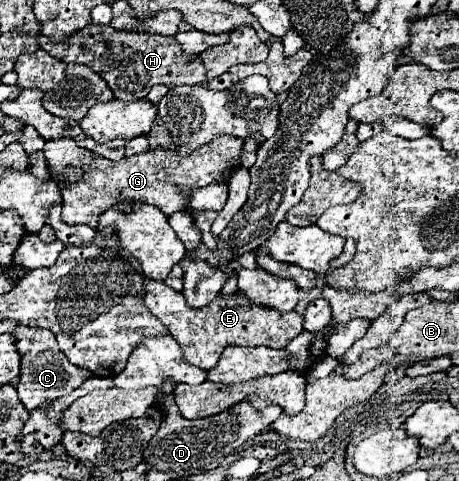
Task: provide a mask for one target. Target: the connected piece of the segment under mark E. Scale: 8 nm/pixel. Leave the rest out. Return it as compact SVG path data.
M145 279L145 307L169 329L173 339L179 343L185 361L205 371L213 369L221 357L221 351L229 345L245 345L245 347L271 347L283 349L303 331L303 315L277 313L267 307L251 305L243 295L219 295L213 303L203 309L189 309L185 297L163 281Z

